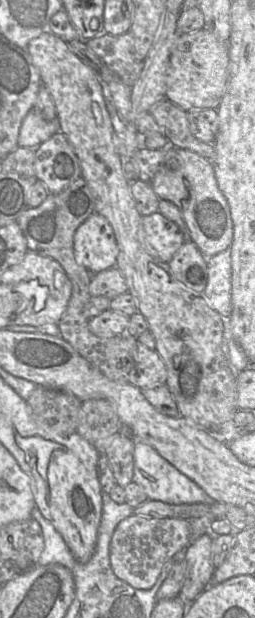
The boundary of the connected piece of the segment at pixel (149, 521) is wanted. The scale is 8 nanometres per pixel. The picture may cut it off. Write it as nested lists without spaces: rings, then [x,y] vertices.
[[[131,515],[122,520],[110,542],[110,564],[116,577],[136,589],[151,589],[163,566],[183,554],[190,544],[190,525],[180,518]]]

